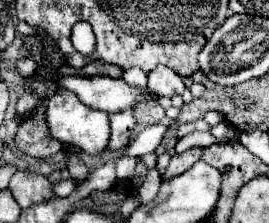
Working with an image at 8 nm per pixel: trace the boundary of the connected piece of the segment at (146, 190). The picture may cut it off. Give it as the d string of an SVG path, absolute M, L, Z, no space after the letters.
M156 168L148 170L148 176L144 178L142 186L138 188L138 194L140 194L142 204L148 204L148 202L152 202L152 200L154 200L154 196L156 196L156 192L158 192L160 184L162 184L162 180L160 180L160 172L158 172Z

